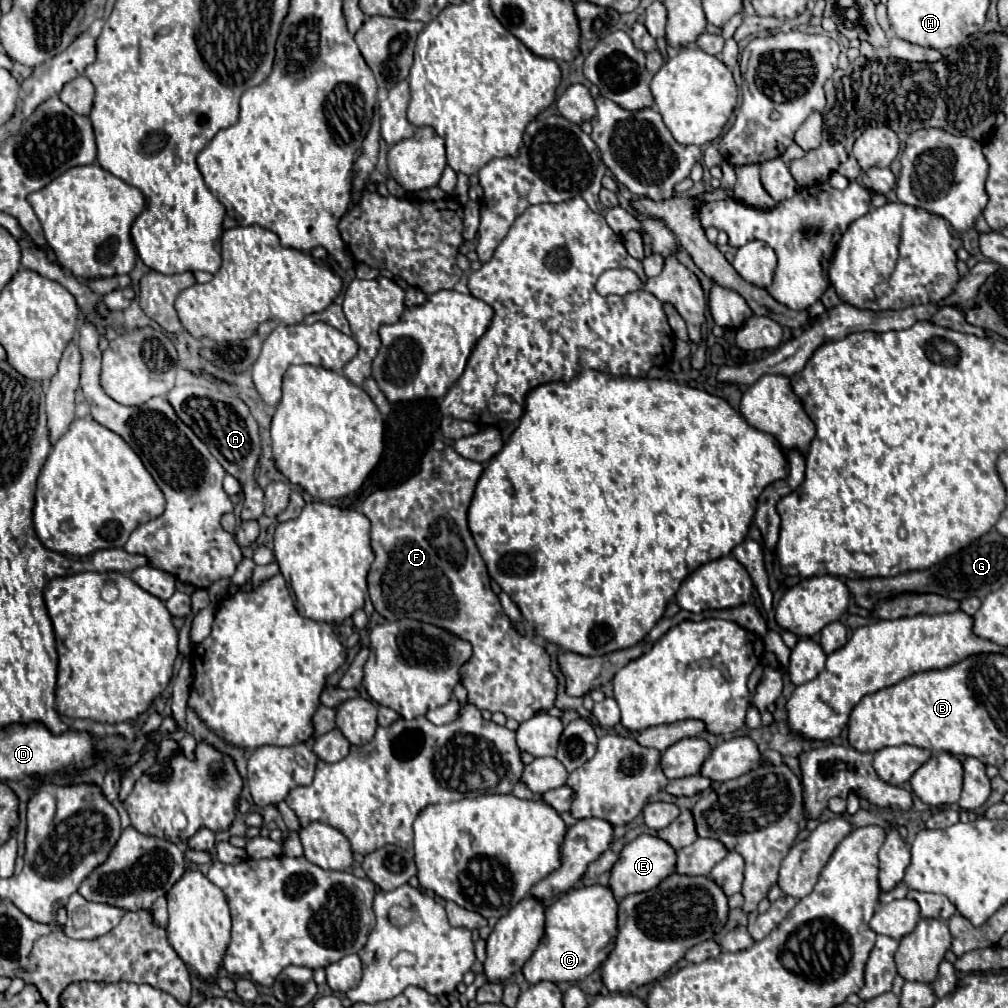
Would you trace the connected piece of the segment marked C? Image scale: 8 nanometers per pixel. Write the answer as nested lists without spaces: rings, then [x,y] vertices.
[[[590,885],[568,891],[546,911],[544,937],[534,955],[524,965],[524,977],[530,985],[540,981],[582,981],[596,971],[612,951],[616,939],[616,901],[612,891],[602,885]]]

